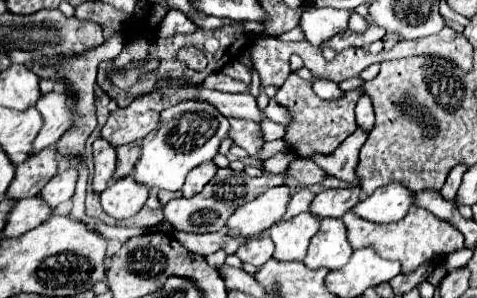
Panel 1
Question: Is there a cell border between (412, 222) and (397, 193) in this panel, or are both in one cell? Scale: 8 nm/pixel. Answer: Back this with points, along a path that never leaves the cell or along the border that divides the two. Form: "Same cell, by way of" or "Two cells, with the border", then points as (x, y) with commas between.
Two cells, with the border (352, 209), (357, 217), (369, 220), (370, 222), (377, 222), (378, 224), (390, 224), (402, 220), (415, 207)

